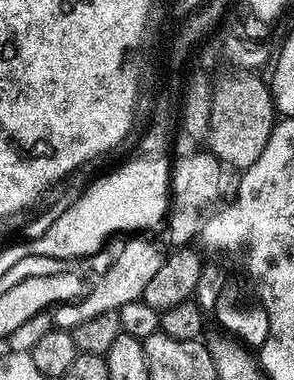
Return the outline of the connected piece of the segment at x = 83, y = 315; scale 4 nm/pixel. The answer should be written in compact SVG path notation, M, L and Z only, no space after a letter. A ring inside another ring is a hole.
M138 234L130 240L118 252L118 257L106 268L106 273L94 284L94 289L87 291L81 298L73 302L59 303L53 309L53 327L58 330L69 330L80 326L80 322L88 322L88 318L96 318L96 314L105 312L117 312L120 306L127 302L141 300L144 294L144 286L148 286L149 280L160 270L164 259L161 252L150 240L145 240L145 235Z

